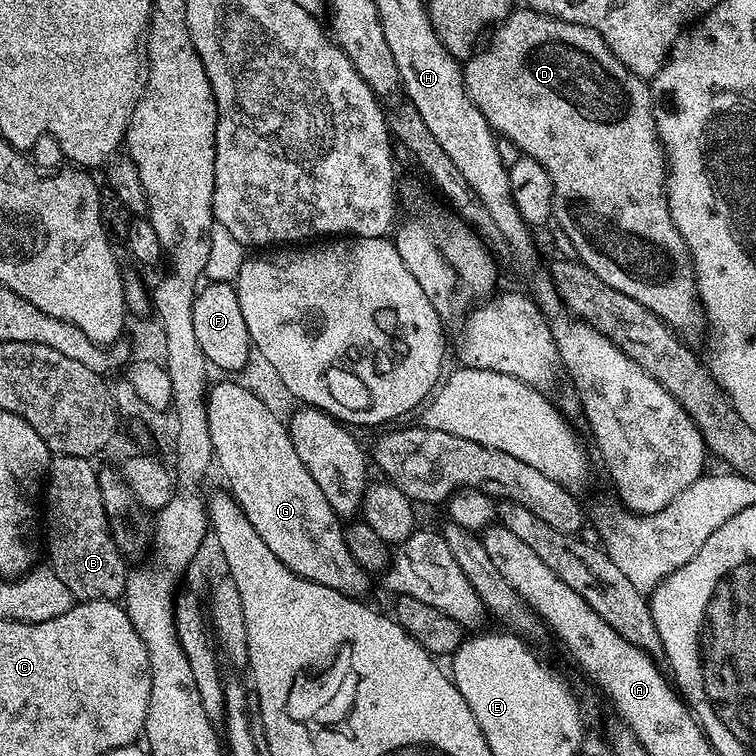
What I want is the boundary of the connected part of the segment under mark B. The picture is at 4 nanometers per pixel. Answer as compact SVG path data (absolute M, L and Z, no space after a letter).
M53 455L48 465L48 474L46 477L46 491L42 496L42 528L48 531L48 560L47 563L54 570L54 574L58 574L58 578L62 578L62 583L66 586L66 590L70 590L73 599L77 601L94 601L94 600L113 600L123 597L124 587L126 586L128 572L124 564L126 564L125 557L120 555L116 548L114 538L108 529L108 519L106 518L106 510L102 506L102 494L98 486L98 468L97 465L92 465L93 461L86 456L58 456Z

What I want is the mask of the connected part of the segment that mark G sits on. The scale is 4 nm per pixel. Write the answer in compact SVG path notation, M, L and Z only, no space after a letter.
M224 378L221 384L213 383L206 393L212 439L210 452L220 463L220 472L228 483L227 491L246 514L250 526L258 530L258 538L262 538L262 542L266 542L266 546L270 546L270 550L274 550L276 557L294 574L310 582L330 586L330 590L338 590L343 596L359 597L364 594L360 592L368 588L369 573L350 558L344 538L345 525L330 502L326 502L326 494L322 494L318 482L310 478L310 470L302 466L302 458L298 458L298 450L294 450L287 423L279 420L250 389L232 380L235 379Z

